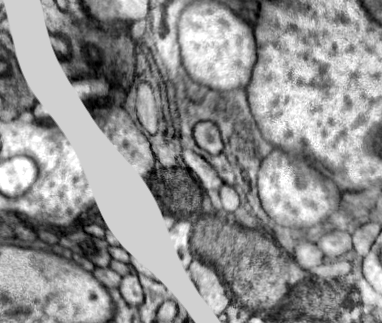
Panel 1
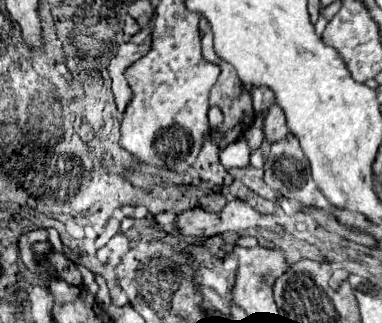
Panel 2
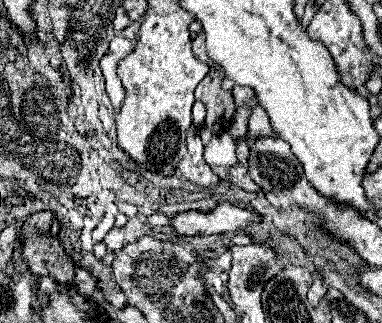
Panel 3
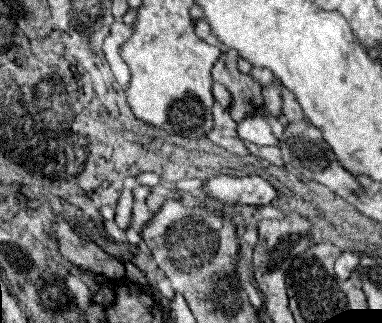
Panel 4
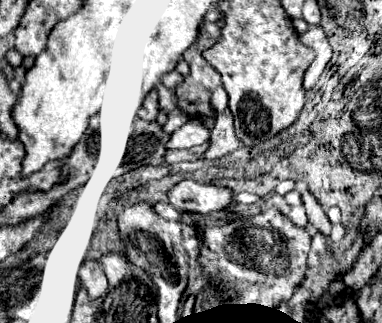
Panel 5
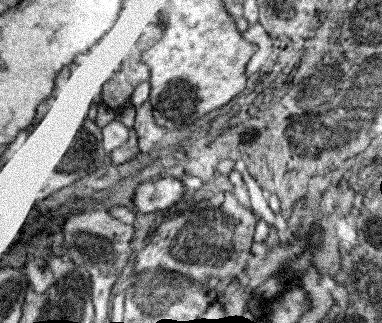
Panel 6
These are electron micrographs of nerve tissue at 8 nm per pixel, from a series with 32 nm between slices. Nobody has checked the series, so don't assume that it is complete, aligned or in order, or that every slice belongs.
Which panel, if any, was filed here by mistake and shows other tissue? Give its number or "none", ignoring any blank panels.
1

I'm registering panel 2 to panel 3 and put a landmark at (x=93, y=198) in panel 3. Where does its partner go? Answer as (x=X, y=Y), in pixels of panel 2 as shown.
(x=97, y=209)

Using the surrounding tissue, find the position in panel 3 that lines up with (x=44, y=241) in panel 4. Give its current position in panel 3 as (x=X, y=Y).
(x=21, y=236)

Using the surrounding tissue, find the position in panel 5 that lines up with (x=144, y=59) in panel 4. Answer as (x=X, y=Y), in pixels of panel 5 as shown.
(x=286, y=66)

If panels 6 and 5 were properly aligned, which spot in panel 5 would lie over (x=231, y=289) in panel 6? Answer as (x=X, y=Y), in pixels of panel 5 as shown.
(x=293, y=300)

